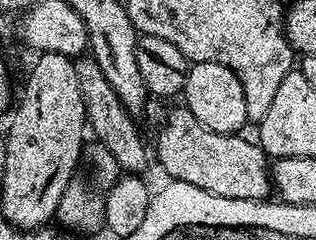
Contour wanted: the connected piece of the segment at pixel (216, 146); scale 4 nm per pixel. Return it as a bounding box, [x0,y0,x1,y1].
[152,104,272,202]

